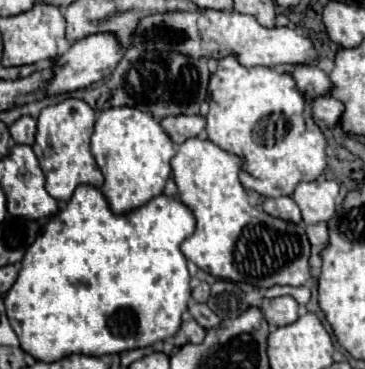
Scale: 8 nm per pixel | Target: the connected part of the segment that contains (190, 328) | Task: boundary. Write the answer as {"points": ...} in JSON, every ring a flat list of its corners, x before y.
{"points":[[187,320,181,324,181,330,175,336,175,344,183,346,183,344,199,344,205,338,205,328,201,328,195,320]]}

